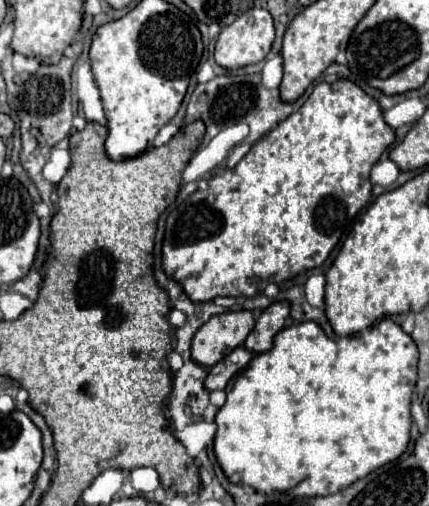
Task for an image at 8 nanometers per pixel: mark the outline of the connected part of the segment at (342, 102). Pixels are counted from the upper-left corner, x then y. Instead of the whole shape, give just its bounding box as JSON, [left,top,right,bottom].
[162,79,394,303]

